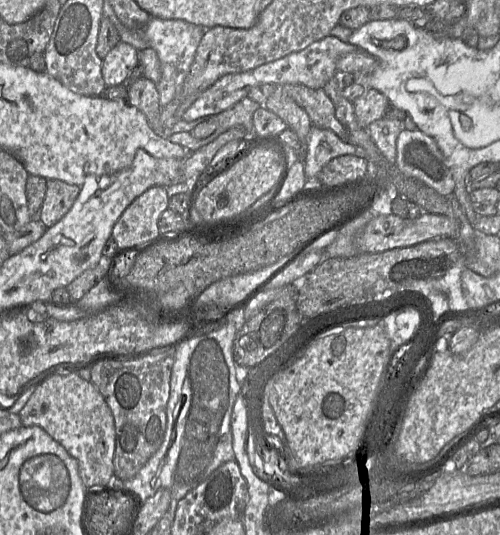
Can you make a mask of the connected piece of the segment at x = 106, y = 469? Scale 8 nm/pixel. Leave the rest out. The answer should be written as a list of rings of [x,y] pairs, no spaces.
[[[77,374],[53,375],[35,387],[19,412],[22,426],[37,426],[77,461],[82,483],[89,491],[101,490],[114,479],[115,425],[104,398],[89,381]]]

